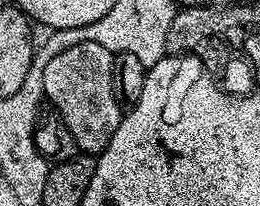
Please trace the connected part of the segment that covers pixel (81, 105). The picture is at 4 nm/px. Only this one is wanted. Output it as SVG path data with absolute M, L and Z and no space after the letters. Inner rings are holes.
M83 41L74 43L74 47L66 47L62 55L54 55L44 68L44 96L47 104L70 127L70 135L74 135L77 150L84 155L99 155L114 139L114 131L118 131L118 123L122 116L122 106L114 95L114 55L102 43Z

